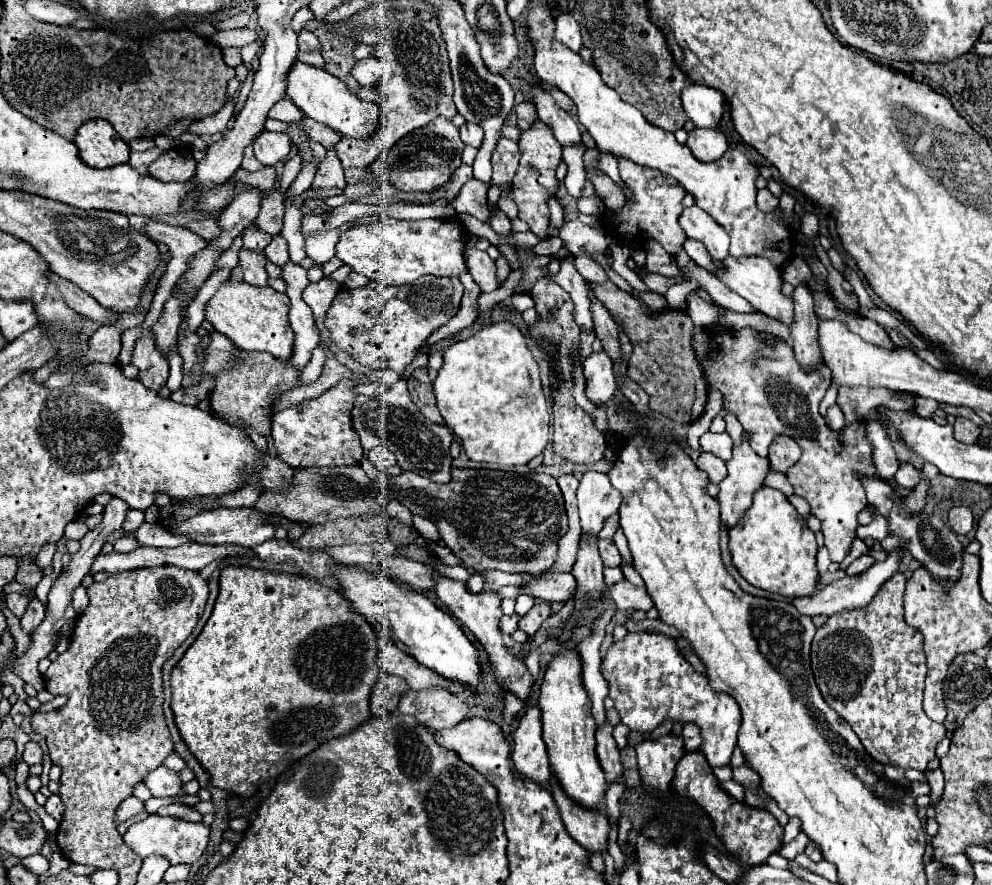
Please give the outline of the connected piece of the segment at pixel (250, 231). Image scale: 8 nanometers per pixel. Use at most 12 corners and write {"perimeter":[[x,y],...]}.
{"perimeter":[[256,226],[244,230],[244,248],[262,252],[272,236]]}

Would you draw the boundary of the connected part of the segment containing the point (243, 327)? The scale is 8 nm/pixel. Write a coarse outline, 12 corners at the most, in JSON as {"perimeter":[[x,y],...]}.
{"perimeter":[[230,280],[206,320],[248,352],[288,360],[286,294]]}

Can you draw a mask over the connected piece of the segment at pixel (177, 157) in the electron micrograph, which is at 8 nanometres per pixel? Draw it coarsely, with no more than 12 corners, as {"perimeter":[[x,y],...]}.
{"perimeter":[[170,150],[148,166],[162,182],[186,182],[196,174],[190,152]]}

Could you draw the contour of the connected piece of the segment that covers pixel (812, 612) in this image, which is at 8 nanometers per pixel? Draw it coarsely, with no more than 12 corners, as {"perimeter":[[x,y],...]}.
{"perimeter":[[900,552],[858,576],[794,598],[800,614],[818,616],[870,604],[900,566]]}

